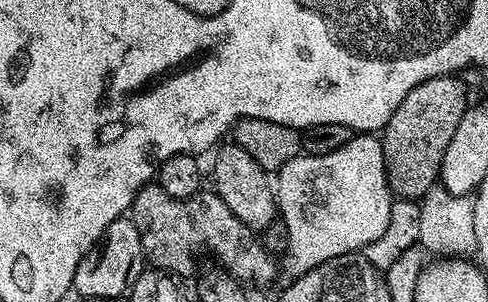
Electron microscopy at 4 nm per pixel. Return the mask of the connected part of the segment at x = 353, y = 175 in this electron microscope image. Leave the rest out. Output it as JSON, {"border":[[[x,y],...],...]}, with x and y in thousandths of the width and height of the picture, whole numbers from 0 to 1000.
{"border":[[[734,437],[705,490],[689,490],[689,503],[670,510],[629,510],[590,530],[582,556],[566,570],[568,705],[576,735],[590,755],[594,825],[584,844],[582,907],[600,927],[617,907],[629,907],[639,887],[680,861],[689,848],[705,848],[742,834],[750,811],[762,808],[789,772],[795,672],[803,646],[781,454],[758,437]]]}

